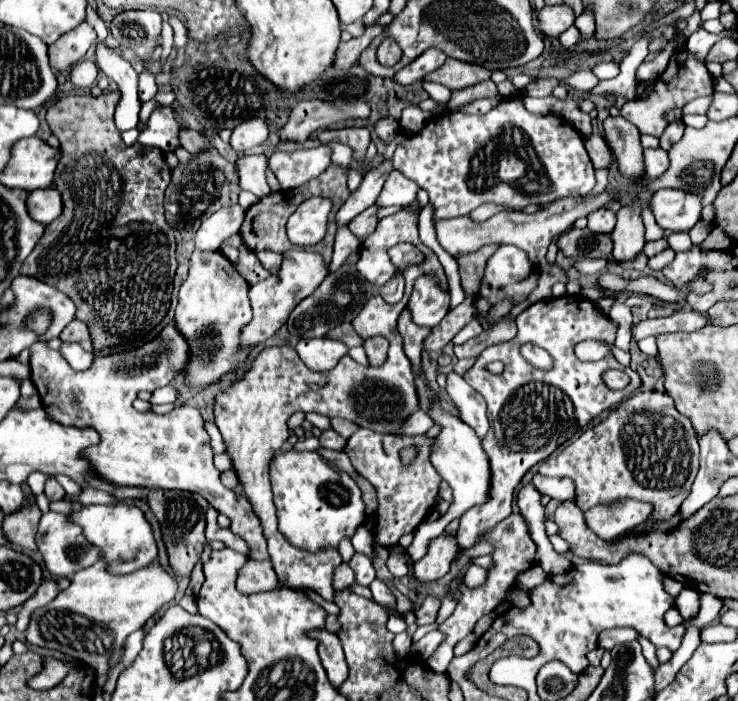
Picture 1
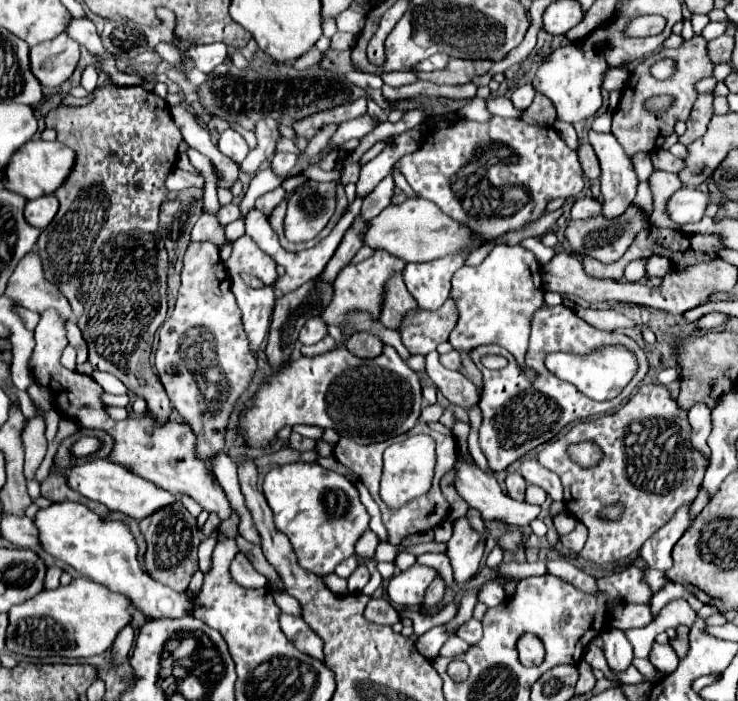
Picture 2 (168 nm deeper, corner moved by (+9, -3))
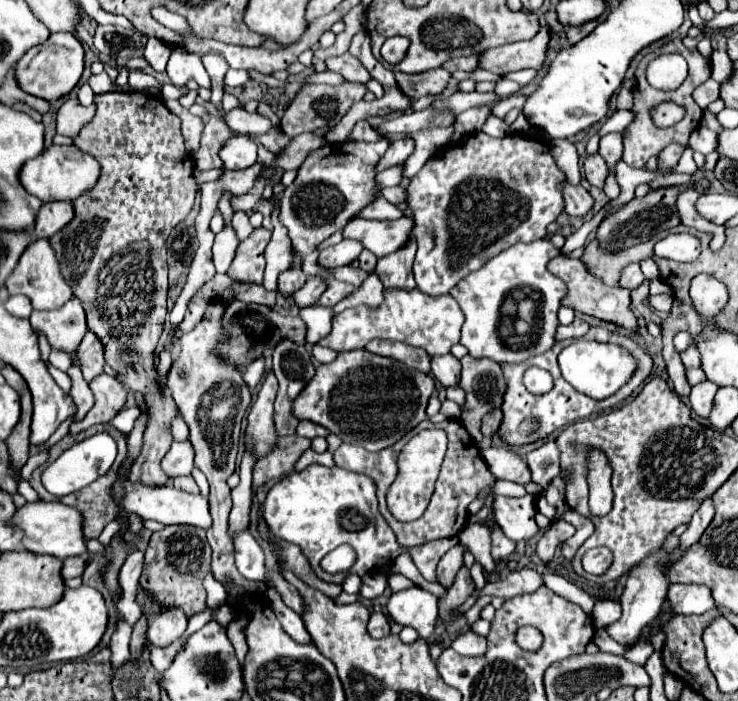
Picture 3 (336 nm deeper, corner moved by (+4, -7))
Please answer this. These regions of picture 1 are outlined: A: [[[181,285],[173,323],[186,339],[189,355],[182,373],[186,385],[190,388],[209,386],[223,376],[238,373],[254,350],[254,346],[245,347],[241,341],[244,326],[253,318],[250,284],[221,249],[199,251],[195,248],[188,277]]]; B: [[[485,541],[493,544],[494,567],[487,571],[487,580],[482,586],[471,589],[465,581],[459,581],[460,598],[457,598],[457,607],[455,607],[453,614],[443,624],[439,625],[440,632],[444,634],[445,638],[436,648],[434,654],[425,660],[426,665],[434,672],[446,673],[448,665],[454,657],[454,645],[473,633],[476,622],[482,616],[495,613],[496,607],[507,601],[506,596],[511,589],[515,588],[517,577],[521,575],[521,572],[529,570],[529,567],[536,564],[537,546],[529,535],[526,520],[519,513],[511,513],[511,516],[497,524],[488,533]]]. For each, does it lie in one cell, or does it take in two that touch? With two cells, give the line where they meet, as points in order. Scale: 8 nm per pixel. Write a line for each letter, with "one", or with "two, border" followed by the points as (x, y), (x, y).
A: one
B: one

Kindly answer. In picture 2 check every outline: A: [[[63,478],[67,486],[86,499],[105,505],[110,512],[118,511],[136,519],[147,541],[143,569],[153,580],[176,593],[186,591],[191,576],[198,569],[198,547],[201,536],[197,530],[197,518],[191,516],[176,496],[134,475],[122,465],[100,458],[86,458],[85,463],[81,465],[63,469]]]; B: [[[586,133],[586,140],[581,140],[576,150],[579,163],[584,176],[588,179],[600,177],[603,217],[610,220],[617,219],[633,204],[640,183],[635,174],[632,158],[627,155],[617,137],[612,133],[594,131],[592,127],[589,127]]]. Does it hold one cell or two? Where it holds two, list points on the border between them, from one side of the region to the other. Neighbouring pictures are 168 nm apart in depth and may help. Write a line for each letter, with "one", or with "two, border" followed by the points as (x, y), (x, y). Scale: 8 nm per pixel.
A: two, border (178, 501), (158, 508), (138, 522)
B: two, border (586, 139), (598, 159), (600, 176)

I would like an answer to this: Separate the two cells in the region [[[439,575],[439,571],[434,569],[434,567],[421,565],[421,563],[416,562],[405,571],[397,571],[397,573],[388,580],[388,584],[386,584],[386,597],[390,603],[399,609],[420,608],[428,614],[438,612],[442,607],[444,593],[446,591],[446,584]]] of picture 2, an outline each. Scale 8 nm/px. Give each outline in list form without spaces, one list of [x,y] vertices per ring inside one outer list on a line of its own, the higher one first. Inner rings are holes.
[[[415,563],[405,571],[397,571],[386,584],[386,597],[399,609],[417,609],[422,606],[429,584],[439,576],[434,567]]]
[[[438,576],[429,584],[423,598],[420,609],[428,614],[438,612],[442,607],[444,593],[446,591],[446,584],[442,577]]]

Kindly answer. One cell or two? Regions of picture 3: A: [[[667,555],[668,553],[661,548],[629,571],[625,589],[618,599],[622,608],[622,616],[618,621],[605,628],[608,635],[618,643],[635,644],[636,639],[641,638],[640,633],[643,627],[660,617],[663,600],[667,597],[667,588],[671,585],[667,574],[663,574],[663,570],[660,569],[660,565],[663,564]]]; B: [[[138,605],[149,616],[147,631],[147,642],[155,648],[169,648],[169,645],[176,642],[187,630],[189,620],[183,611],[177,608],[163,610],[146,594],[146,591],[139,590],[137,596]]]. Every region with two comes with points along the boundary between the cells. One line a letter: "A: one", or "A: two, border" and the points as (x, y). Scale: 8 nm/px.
A: one
B: one

